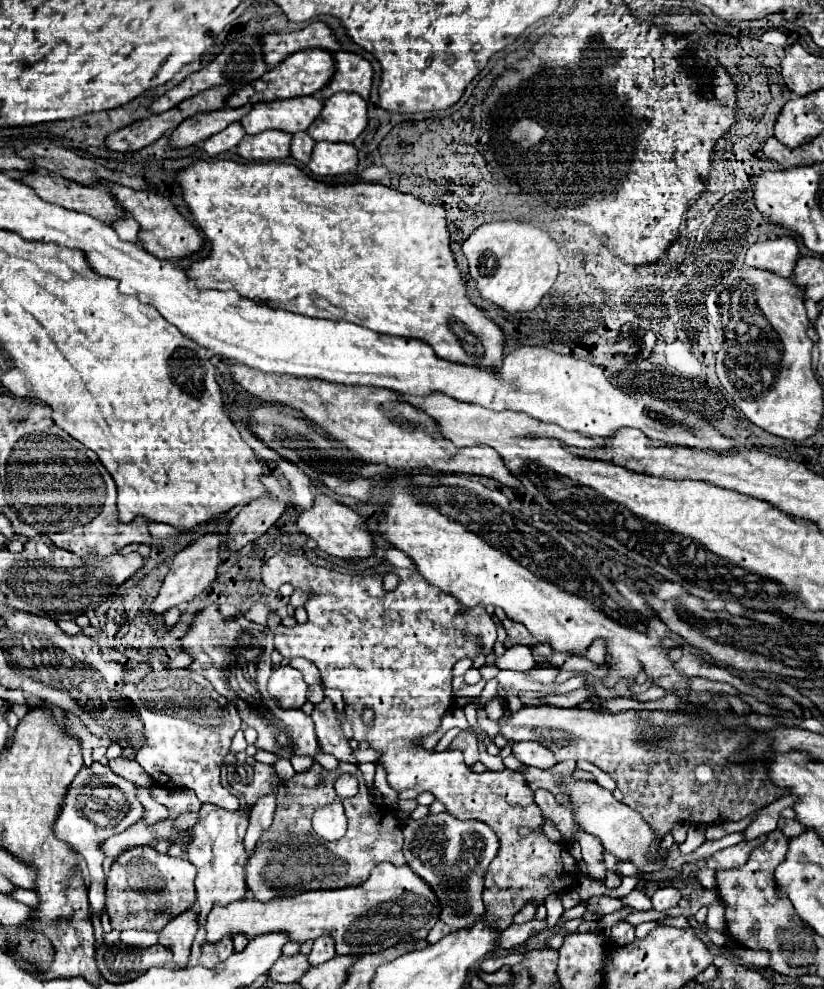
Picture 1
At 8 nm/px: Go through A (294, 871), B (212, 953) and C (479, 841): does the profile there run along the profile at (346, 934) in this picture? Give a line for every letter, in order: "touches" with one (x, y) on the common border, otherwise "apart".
A: touches (364, 880)
B: touches (221, 939)
C: touches (429, 886)

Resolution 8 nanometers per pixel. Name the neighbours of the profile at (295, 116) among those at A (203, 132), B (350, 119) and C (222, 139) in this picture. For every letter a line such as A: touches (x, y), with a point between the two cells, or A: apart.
A: touches (246, 114)
B: touches (317, 115)
C: touches (242, 127)

